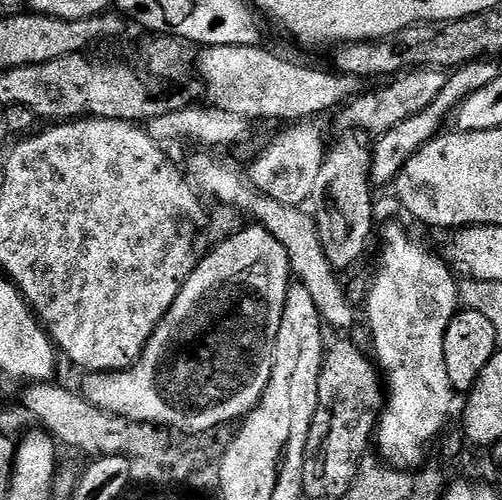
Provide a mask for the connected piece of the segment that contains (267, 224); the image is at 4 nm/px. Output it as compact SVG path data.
M197 151L197 154L189 161L187 177L190 182L206 198L214 197L217 203L225 207L232 207L242 214L250 213L252 220L262 225L283 247L289 256L289 267L292 276L311 294L315 307L319 307L319 315L322 322L330 330L349 329L353 325L353 305L345 298L345 289L341 286L338 270L331 267L327 255L323 251L323 243L319 243L319 231L312 212L304 213L304 208L288 205L282 201L276 201L268 193L262 193L260 188L255 187L252 180L245 181L241 173L229 161L220 161L212 157L212 152Z

